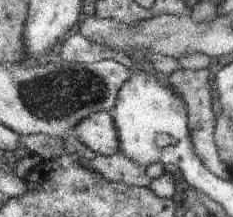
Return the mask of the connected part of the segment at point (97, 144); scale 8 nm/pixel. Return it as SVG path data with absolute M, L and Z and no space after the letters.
M111 111L94 113L73 130L80 142L94 153L107 157L119 152L118 131Z

